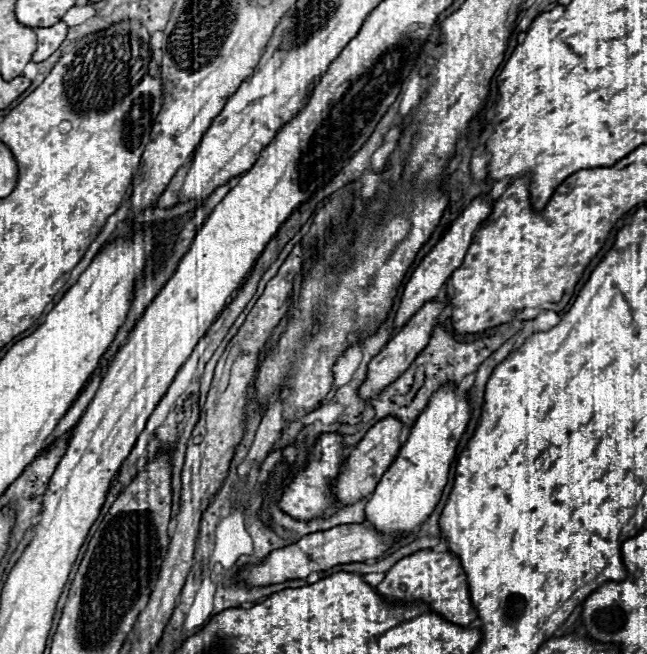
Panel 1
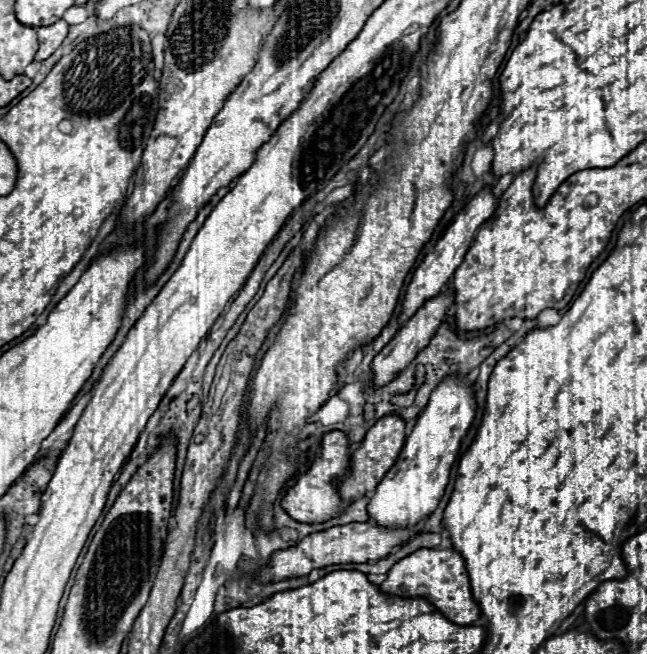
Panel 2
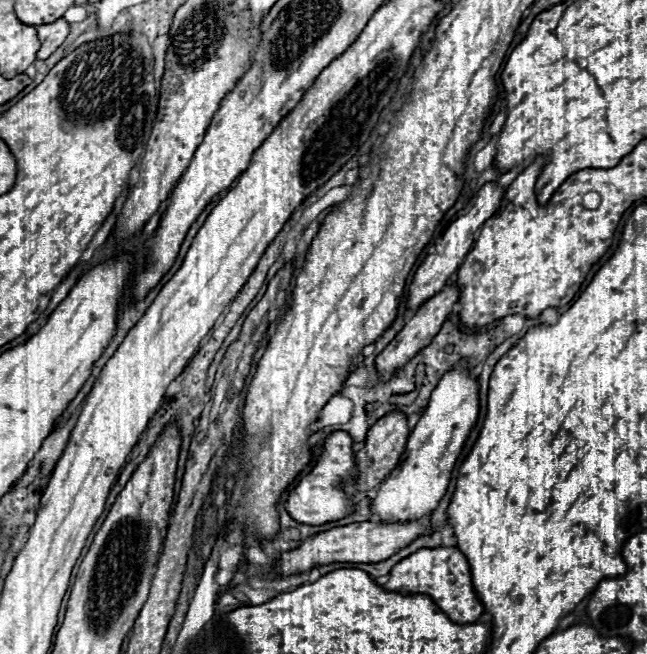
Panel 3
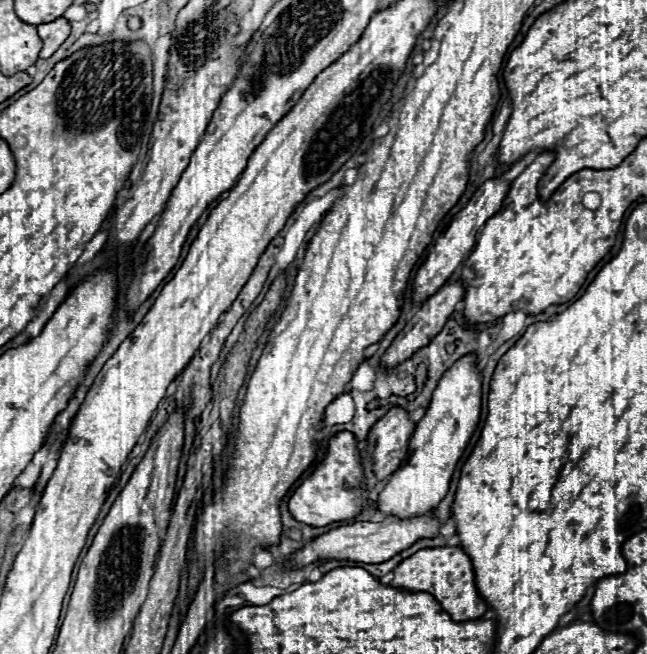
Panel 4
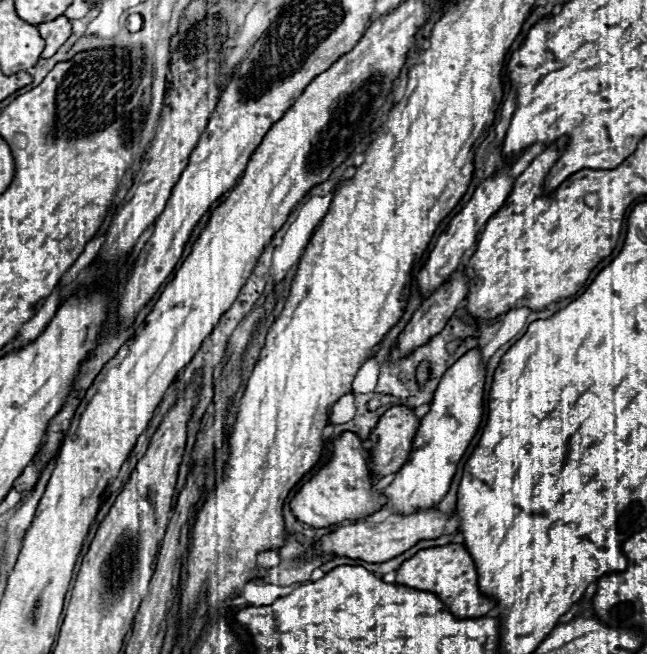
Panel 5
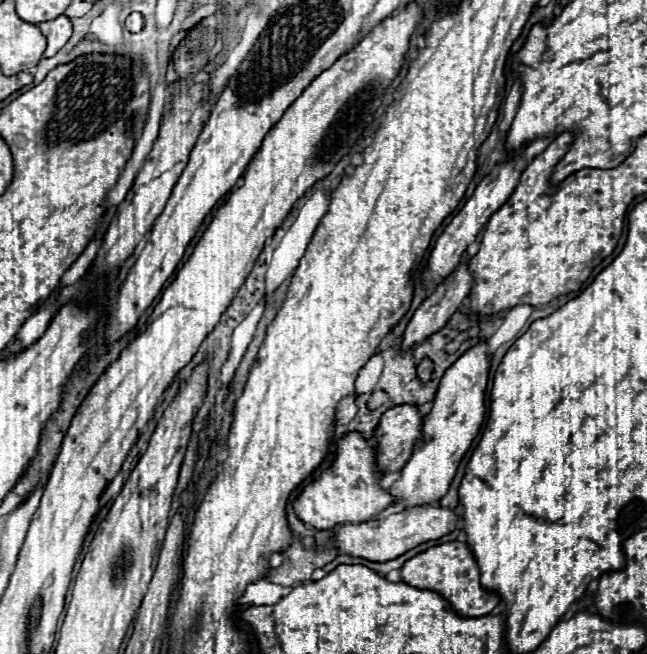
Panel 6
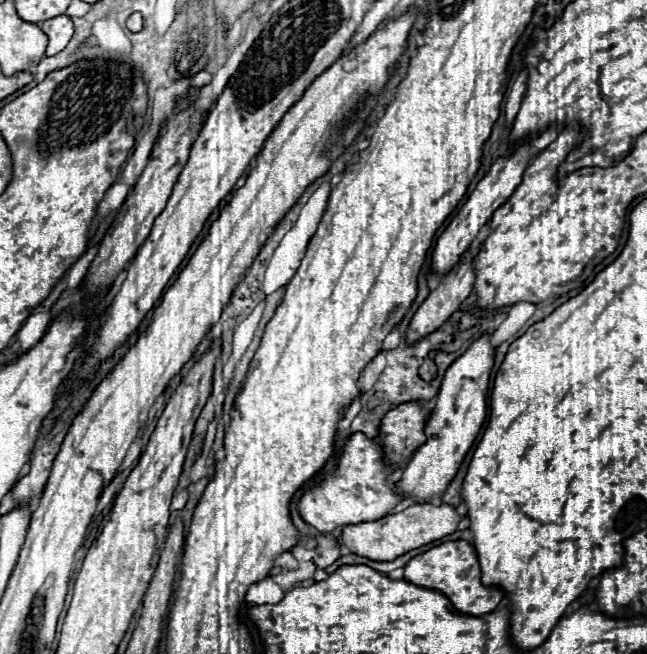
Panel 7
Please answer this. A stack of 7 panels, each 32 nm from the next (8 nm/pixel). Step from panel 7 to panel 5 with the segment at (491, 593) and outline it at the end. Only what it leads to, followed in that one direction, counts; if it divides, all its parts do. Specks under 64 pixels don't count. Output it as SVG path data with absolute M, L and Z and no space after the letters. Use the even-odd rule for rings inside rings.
M446 544L446 546L420 550L416 556L406 560L398 568L396 584L434 592L456 618L480 618L480 616L486 616L496 606L494 598L480 592L476 566L464 544Z

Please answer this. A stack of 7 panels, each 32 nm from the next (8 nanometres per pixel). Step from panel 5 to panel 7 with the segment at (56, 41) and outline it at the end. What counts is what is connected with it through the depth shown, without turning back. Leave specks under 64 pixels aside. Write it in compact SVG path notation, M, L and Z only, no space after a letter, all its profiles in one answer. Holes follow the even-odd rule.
M66 14L50 18L50 20L44 20L40 24L40 28L48 34L46 56L54 56L54 54L62 52L68 46L72 34L74 34L74 24L72 24L72 20Z

